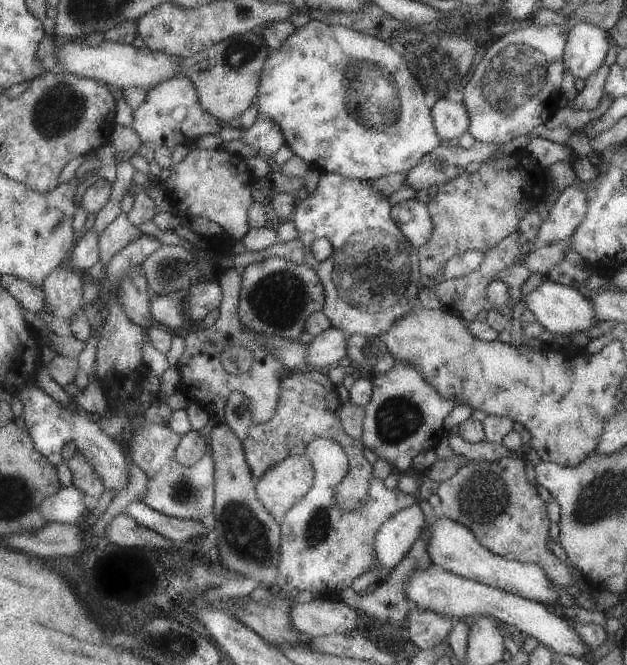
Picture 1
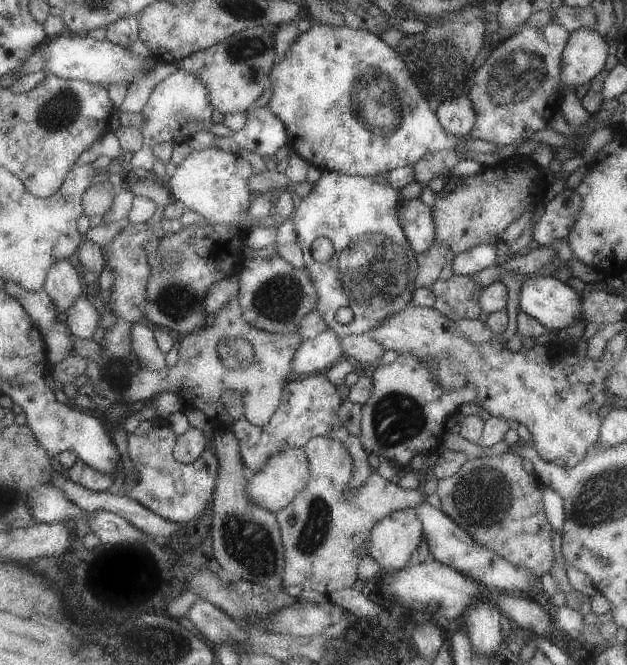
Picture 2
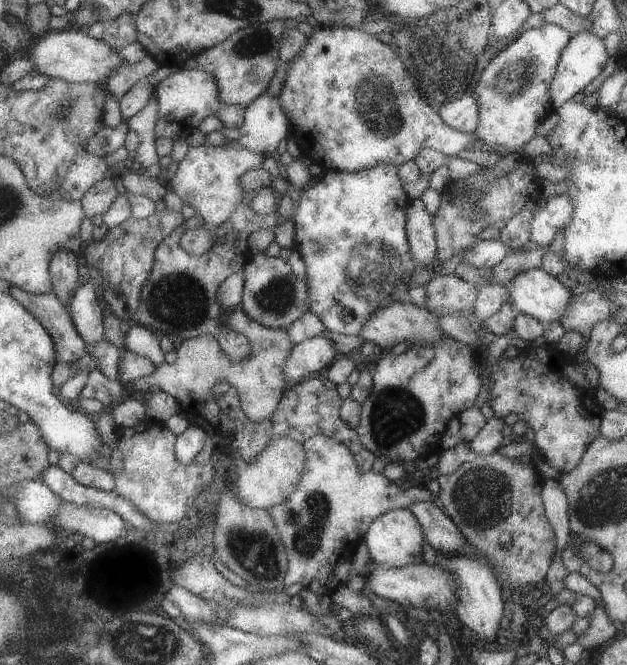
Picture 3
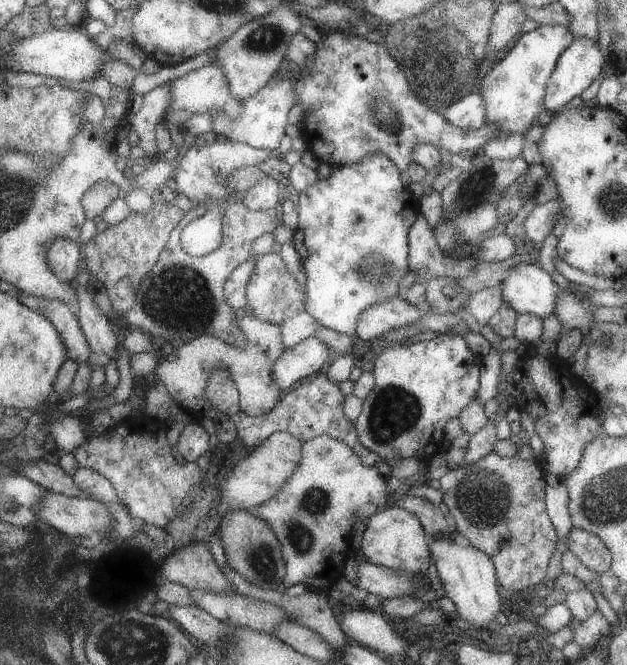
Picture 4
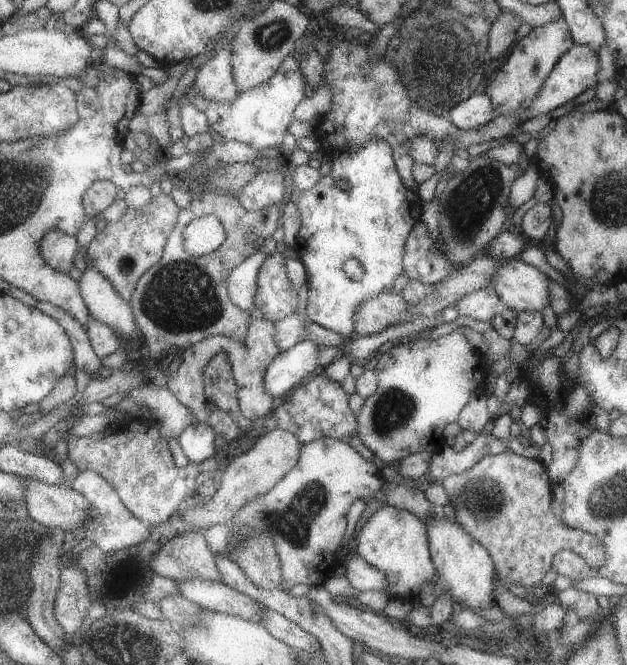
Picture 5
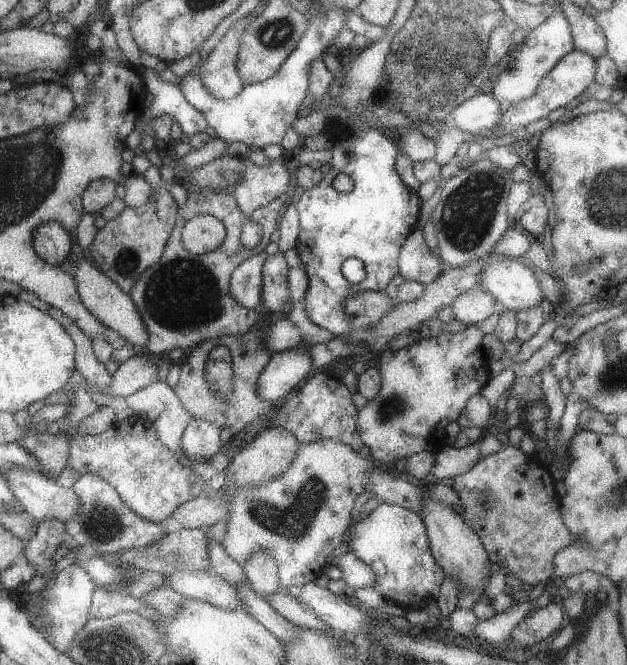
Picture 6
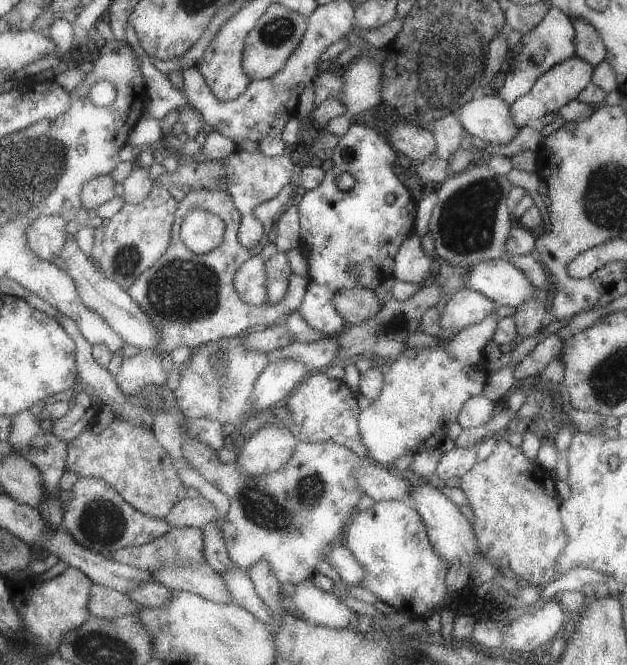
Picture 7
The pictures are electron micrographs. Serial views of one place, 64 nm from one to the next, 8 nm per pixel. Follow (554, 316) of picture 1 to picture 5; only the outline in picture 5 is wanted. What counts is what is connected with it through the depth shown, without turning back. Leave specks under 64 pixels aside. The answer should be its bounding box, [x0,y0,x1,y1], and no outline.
[490,258,550,313]

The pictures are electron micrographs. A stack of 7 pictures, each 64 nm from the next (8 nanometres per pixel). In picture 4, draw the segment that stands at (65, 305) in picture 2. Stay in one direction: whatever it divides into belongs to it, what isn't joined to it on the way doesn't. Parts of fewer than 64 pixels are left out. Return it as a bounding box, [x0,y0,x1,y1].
[48,237,83,283]

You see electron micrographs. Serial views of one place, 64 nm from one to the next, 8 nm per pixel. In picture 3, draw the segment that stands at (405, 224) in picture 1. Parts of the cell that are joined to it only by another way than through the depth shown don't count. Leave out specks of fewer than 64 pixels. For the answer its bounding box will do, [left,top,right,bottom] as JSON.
[408,198,441,268]

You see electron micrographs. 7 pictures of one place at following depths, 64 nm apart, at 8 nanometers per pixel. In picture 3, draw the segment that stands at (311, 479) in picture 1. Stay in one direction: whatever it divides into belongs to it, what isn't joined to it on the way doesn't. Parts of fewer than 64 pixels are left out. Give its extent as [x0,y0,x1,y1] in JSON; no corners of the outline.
[234,437,307,511]

